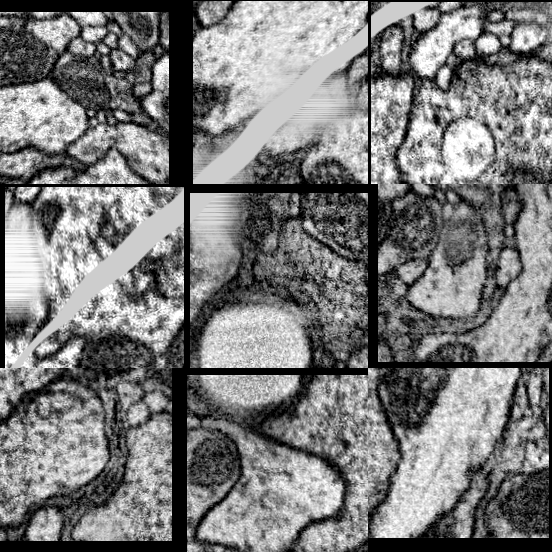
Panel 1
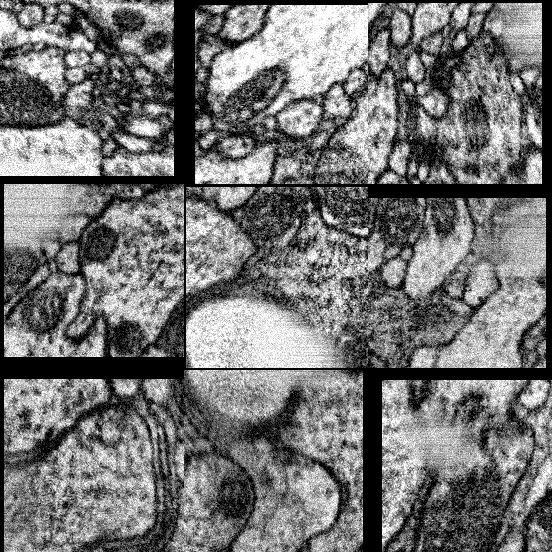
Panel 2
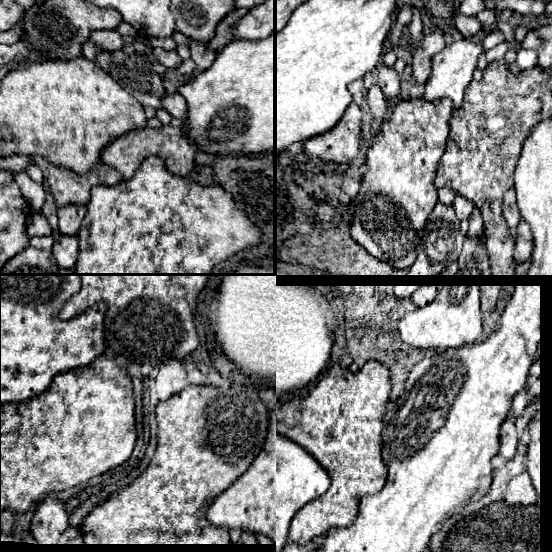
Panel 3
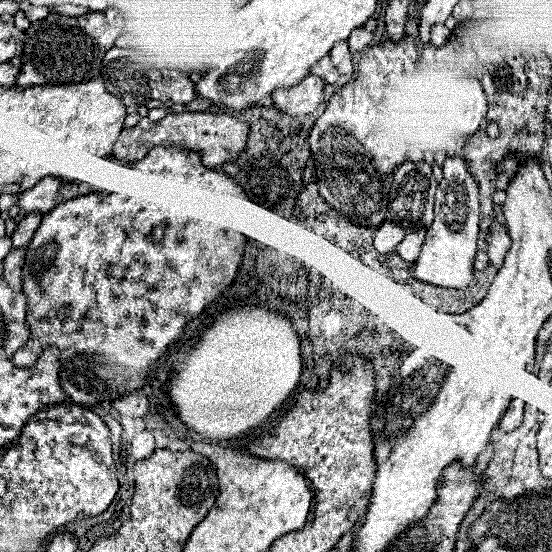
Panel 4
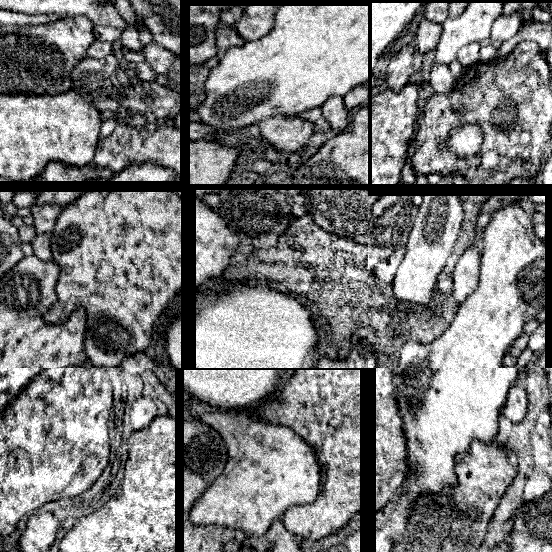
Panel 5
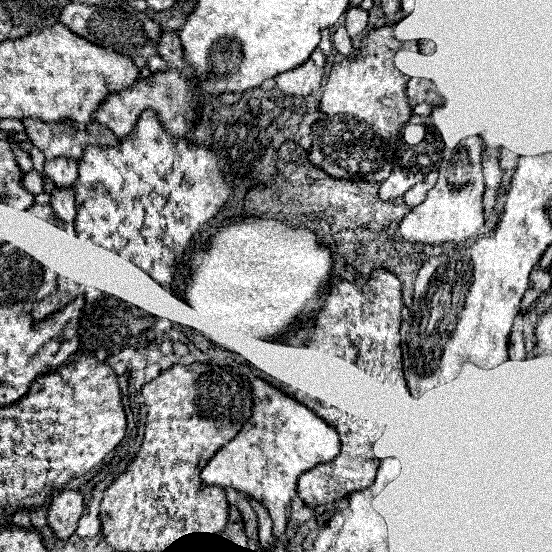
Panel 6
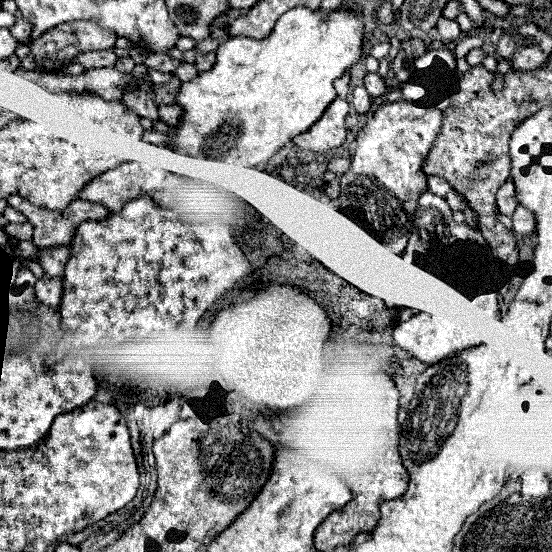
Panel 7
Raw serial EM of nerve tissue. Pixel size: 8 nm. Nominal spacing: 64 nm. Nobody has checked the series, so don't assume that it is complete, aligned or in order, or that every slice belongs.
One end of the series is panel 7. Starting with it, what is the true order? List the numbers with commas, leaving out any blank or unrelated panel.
7, 3, 6, 1, 4, 5, 2

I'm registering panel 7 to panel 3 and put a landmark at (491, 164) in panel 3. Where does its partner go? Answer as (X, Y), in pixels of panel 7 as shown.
(483, 160)

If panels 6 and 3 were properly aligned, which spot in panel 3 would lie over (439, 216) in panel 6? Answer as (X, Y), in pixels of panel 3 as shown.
(441, 316)

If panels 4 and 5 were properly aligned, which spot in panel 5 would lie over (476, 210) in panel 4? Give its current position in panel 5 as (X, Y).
(452, 234)

